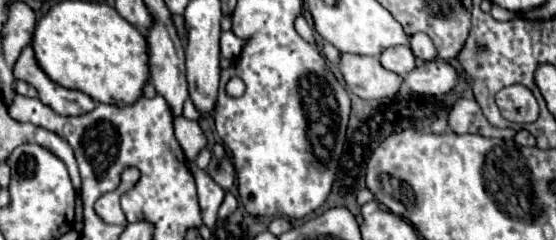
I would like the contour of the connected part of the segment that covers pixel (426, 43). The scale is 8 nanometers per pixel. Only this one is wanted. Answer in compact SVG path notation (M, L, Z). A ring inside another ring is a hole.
M421 32L411 36L411 50L421 60L435 60L437 58L437 52L435 52L431 38L427 34L421 34Z

